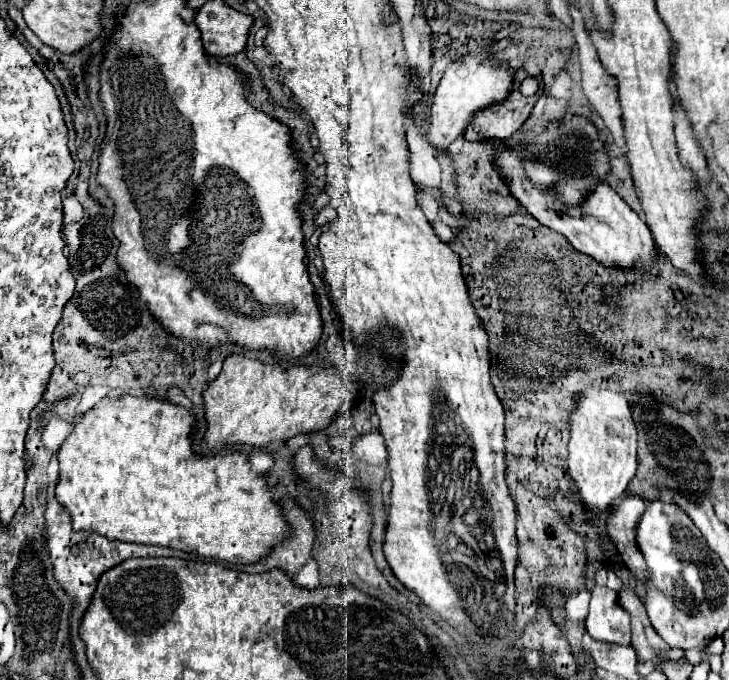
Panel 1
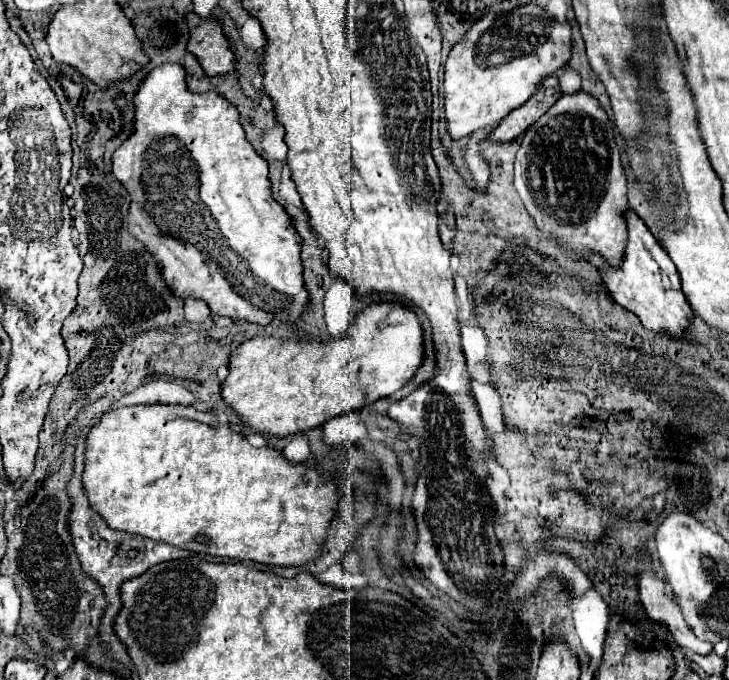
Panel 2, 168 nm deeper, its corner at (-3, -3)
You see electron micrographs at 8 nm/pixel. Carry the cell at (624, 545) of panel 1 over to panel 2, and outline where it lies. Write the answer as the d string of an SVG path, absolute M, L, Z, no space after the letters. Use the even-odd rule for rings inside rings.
M650 573L642 575L640 577L640 601L646 609L646 613L666 629L666 633L672 637L672 641L676 641L676 645L694 649L700 655L712 653L712 645L702 643L700 639L694 637L694 633L691 627L686 625L676 601L672 601L666 595L666 583L662 579L658 579Z

